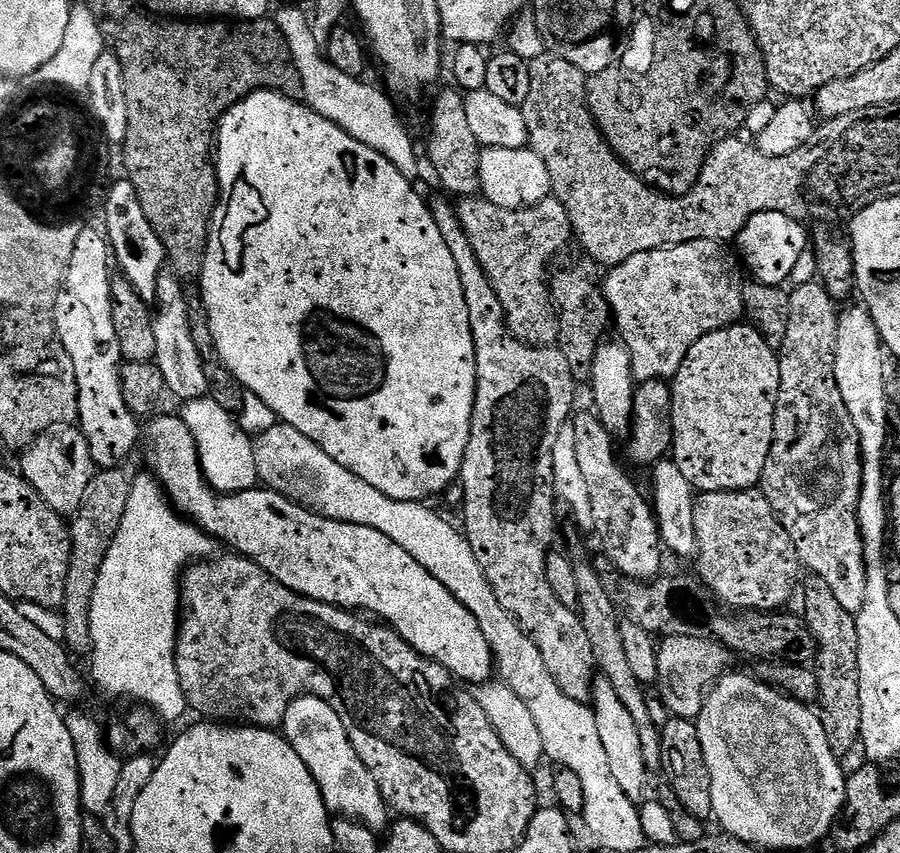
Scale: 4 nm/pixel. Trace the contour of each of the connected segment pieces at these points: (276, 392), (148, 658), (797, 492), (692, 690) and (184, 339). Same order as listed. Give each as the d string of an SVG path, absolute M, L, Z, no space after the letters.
M261 90L251 92L245 100L239 100L234 107L225 112L220 120L218 131L214 136L214 163L216 166L216 177L220 183L220 205L212 215L212 222L208 234L208 245L204 251L204 264L200 268L198 285L200 284L200 296L204 299L203 315L208 321L212 337L216 343L216 352L220 355L220 363L227 368L232 377L240 383L241 388L258 394L270 410L274 410L277 421L294 426L310 442L314 442L338 466L346 466L362 482L370 482L374 490L382 490L395 500L415 500L417 502L431 501L431 496L436 496L444 491L450 484L455 485L460 475L462 458L466 454L466 442L470 436L470 422L472 421L472 411L476 401L476 355L474 354L474 334L470 330L470 310L466 310L466 294L462 294L462 278L458 278L458 266L454 266L454 257L450 255L450 249L446 246L446 241L442 239L442 233L438 231L438 222L434 222L432 211L428 209L425 197L420 197L412 187L413 181L408 180L401 172L390 163L385 156L370 150L370 146L362 146L346 130L342 130L334 122L322 118L313 108L308 107L307 103L300 100L291 100L289 96L281 96L279 92L271 90Z
M137 475L130 490L130 500L120 529L113 538L110 567L100 571L92 603L92 676L108 696L125 696L147 706L161 721L176 720L189 711L188 700L178 678L176 665L176 633L180 623L180 581L189 564L217 555L217 541L197 528L191 520L172 507L155 475Z
M819 282L797 284L791 289L788 305L788 325L780 357L780 393L776 395L774 442L766 470L758 485L759 491L776 511L786 534L790 534L796 558L811 575L822 578L838 598L838 603L850 613L862 610L866 598L866 562L862 534L858 526L858 498L862 484L862 458L858 430L850 419L850 410L842 402L838 382L834 378L834 354L838 338L838 304Z
M665 636L659 641L658 678L655 687L671 715L677 720L695 721L700 715L706 693L712 685L733 667L733 653L719 640L690 638L689 636Z
M168 270L160 274L156 283L155 303L157 308L154 312L153 324L157 349L154 363L162 371L164 387L169 395L176 396L180 402L187 402L197 400L207 395L209 391L207 365L201 358L197 344L193 340L192 314L190 314L181 285L183 286L181 279Z

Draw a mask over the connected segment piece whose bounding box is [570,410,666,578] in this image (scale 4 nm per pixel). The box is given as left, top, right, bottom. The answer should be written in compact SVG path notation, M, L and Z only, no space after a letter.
M595 411L579 412L571 417L570 425L574 430L575 455L579 469L586 481L587 493L590 494L591 527L596 528L600 548L604 551L605 558L625 577L655 577L663 569L660 567L664 564L664 556L666 557L656 525L656 513L645 495L643 498L639 488L624 473L624 468L616 457L613 433L602 426Z

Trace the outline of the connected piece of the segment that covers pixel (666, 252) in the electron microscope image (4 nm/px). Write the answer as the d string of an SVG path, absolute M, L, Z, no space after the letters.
M695 240L694 242L686 242L678 246L670 246L669 248L659 248L658 250L650 250L642 254L634 254L634 258L626 258L626 262L617 264L607 269L606 275L603 277L603 288L605 298L611 308L611 319L616 324L616 332L619 343L623 344L625 350L630 354L630 362L632 363L632 378L639 382L641 380L667 380L671 381L672 377L678 374L678 370L682 366L682 362L686 362L686 354L690 354L690 350L694 346L694 342L698 342L706 334L716 332L720 328L726 328L730 324L735 324L745 315L744 303L742 302L742 294L746 283L745 273L742 271L742 264L734 255L732 257L731 247L725 246L718 240Z

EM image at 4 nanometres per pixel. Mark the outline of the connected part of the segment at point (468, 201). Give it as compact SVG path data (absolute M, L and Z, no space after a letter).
M553 195L529 208L503 208L483 198L464 198L456 204L456 213L502 302L509 332L533 346L555 345L559 322L549 292L548 263L574 240L566 206Z

